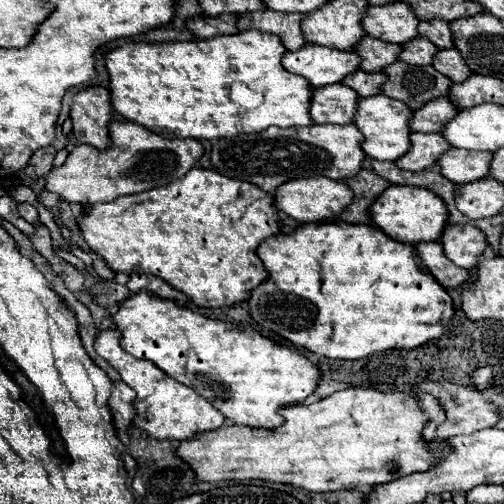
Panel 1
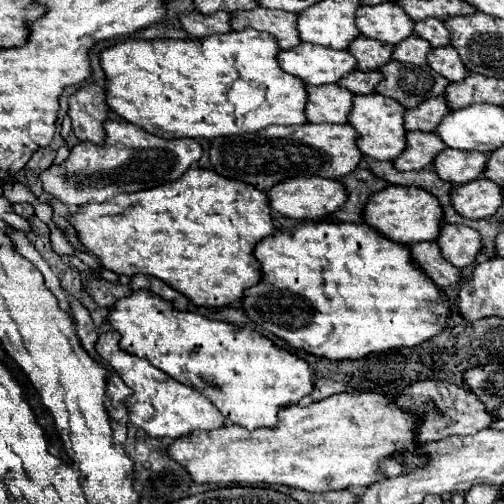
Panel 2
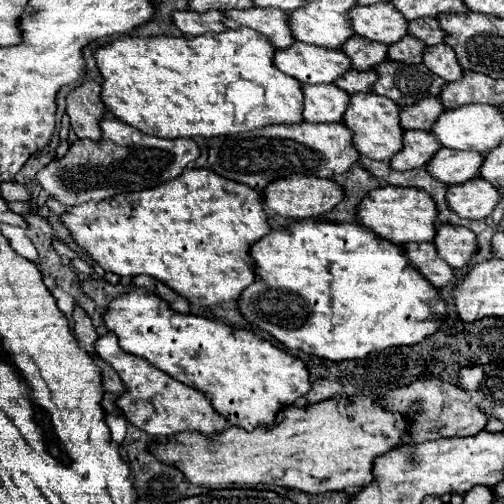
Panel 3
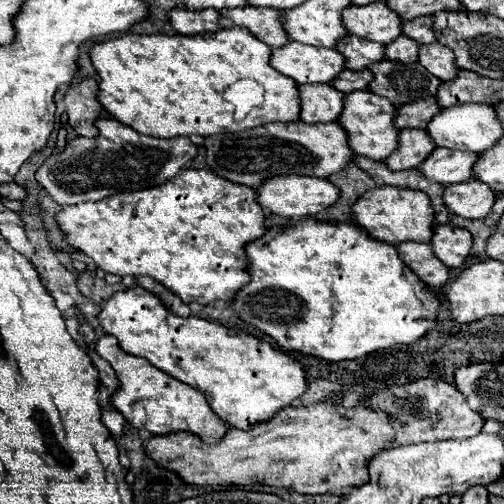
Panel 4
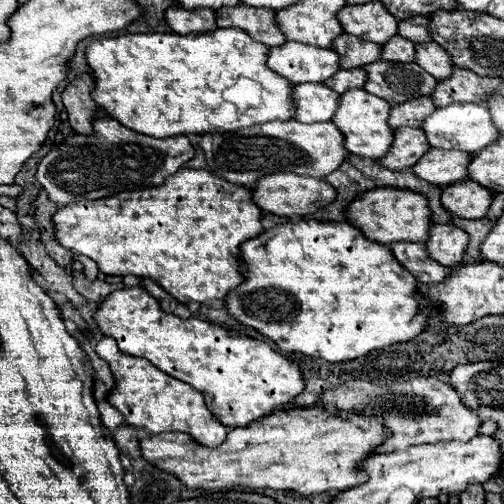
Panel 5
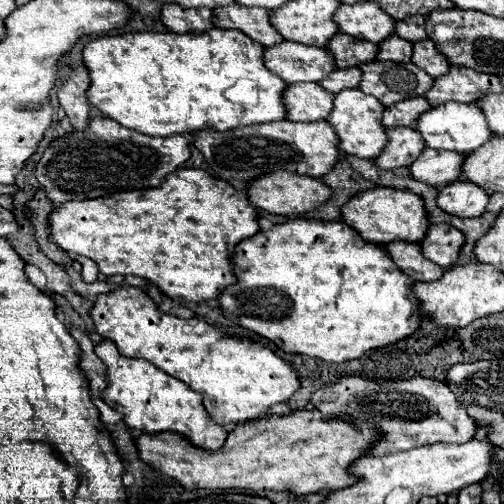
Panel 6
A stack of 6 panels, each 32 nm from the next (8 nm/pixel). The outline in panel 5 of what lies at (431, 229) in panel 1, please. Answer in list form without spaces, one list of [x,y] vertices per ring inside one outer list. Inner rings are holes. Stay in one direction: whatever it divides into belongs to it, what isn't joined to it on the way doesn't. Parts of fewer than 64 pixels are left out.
[[[374,188],[358,196],[348,206],[348,220],[368,236],[368,240],[380,240],[380,244],[392,242],[426,242],[432,226],[432,214],[428,212],[428,198],[420,192],[408,192],[400,188]]]

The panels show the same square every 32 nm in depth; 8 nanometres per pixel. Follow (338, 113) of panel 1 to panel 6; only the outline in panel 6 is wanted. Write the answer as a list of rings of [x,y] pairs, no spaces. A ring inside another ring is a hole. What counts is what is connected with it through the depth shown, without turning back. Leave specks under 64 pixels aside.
[[[316,82],[290,84],[286,90],[286,108],[288,120],[294,122],[318,122],[326,120],[332,112],[332,92],[322,88]]]

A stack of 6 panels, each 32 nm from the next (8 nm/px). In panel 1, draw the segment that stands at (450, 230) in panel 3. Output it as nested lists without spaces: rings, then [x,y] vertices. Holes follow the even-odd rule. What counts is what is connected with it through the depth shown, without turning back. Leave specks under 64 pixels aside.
[[[448,224],[444,228],[444,234],[440,238],[440,244],[444,246],[446,256],[460,268],[476,268],[484,248],[488,246],[488,240],[484,232],[476,226],[458,226]]]

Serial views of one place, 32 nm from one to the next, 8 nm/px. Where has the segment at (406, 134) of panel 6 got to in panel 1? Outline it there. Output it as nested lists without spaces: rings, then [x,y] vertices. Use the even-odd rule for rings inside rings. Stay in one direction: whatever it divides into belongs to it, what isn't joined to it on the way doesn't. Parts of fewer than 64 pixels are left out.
[[[412,132],[412,148],[408,154],[404,154],[396,164],[404,170],[422,172],[424,168],[430,168],[436,164],[436,160],[452,148],[448,140],[444,140],[442,134],[422,134]]]

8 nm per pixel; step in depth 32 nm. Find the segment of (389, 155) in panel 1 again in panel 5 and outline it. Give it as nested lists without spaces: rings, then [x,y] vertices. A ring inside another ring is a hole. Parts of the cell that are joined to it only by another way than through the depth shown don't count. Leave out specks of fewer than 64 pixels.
[[[364,90],[344,92],[340,96],[340,106],[332,122],[344,134],[344,146],[348,148],[348,152],[364,158],[374,158],[374,160],[380,160],[382,156],[386,156],[388,148],[392,148],[392,136],[394,136],[394,130],[388,128],[390,110],[392,106],[388,102],[380,100],[378,96],[372,96],[370,92],[364,92]]]

